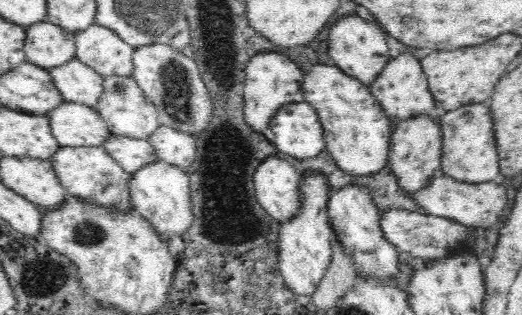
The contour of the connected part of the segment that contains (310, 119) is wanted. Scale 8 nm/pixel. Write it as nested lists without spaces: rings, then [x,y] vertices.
[[[306,100],[286,103],[270,121],[275,151],[310,159],[325,149],[324,130],[318,112]]]

